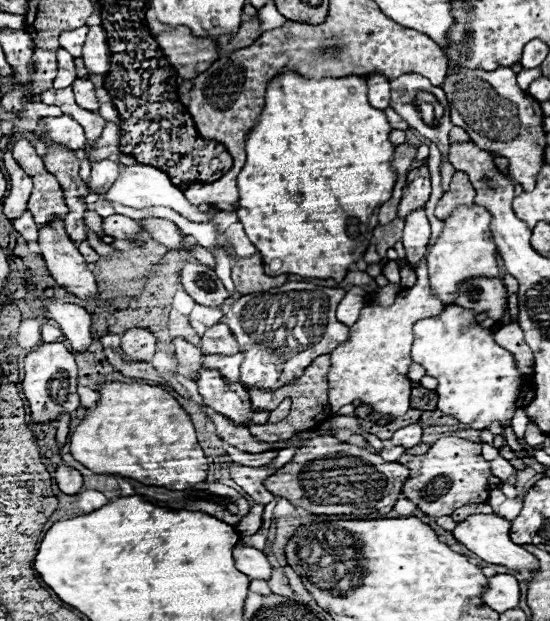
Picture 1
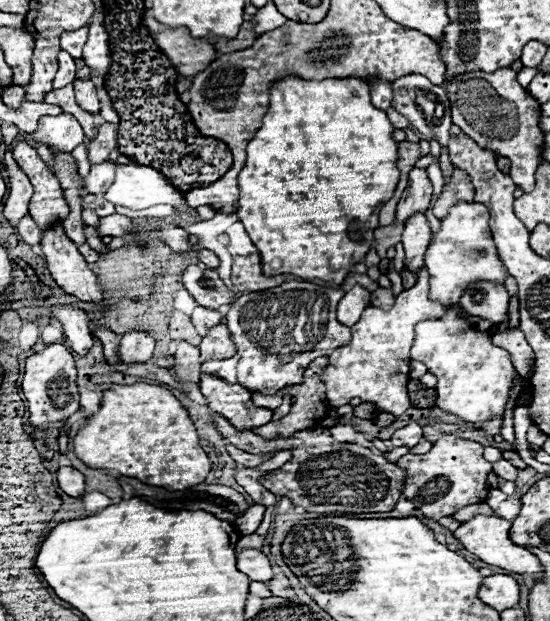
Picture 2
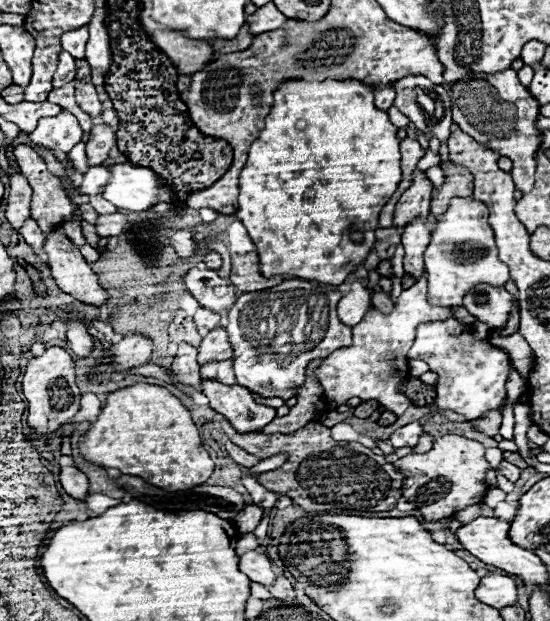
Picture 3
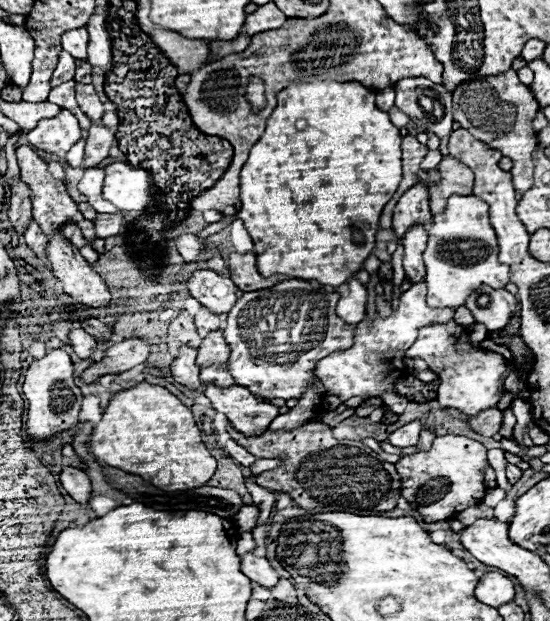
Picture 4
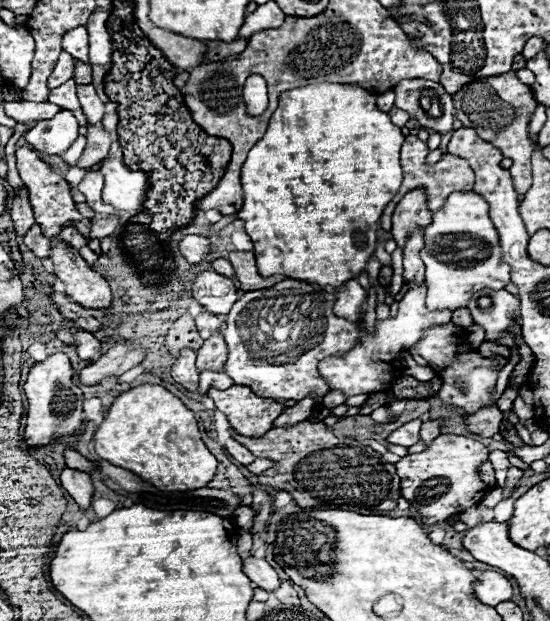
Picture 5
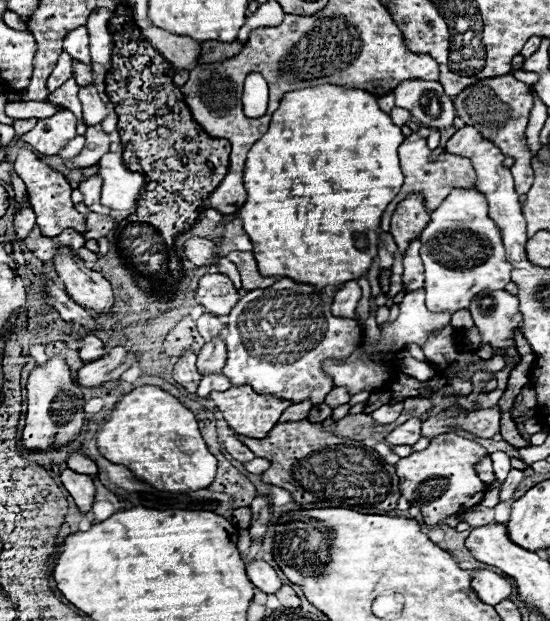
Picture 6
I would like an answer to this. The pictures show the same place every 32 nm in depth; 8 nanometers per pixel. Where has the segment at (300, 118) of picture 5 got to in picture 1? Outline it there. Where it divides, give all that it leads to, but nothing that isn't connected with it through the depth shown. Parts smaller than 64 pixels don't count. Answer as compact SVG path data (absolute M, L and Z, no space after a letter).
M284 72L280 76L276 76L274 80L268 82L266 88L266 106L264 112L260 116L258 126L250 132L248 140L246 140L246 164L238 174L238 188L240 188L240 200L238 200L238 218L244 224L244 230L250 238L250 242L258 248L262 262L266 264L264 272L268 276L278 276L278 274L298 274L302 278L322 278L322 280L336 280L342 282L342 278L348 272L348 266L358 262L366 248L370 246L372 240L372 230L368 228L370 218L374 216L376 208L382 206L386 200L390 200L396 178L390 160L394 158L394 144L390 142L390 124L386 120L386 114L382 110L376 110L370 106L368 102L368 86L364 78L358 76L346 76L346 78L322 78L322 80L310 80L304 78L296 72Z

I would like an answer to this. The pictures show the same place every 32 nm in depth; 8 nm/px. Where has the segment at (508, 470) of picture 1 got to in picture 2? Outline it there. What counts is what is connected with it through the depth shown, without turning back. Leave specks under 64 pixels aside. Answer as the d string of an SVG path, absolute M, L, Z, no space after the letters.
M500 458L496 464L494 464L494 468L492 468L498 476L502 476L502 478L506 478L506 480L516 480L518 478L518 468L516 466L512 466L508 460L504 460L504 458Z

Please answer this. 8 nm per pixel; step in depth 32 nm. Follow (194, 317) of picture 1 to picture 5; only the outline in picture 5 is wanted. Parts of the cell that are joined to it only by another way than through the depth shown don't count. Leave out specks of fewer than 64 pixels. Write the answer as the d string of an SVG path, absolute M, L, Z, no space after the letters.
M202 312L198 318L196 318L196 326L198 326L198 332L200 332L200 336L204 338L204 340L208 340L214 332L218 332L220 330L220 320L218 320L218 316L216 314L210 314L210 312Z

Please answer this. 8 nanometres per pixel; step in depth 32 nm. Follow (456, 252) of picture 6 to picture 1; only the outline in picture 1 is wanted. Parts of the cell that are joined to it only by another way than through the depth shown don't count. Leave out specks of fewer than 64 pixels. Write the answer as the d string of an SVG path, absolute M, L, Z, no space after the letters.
M478 204L456 208L454 214L444 220L444 228L426 256L432 294L438 296L442 304L452 304L458 298L458 286L466 280L472 280L474 276L490 276L498 280L502 278L496 262L496 244L490 232L490 220L490 212Z

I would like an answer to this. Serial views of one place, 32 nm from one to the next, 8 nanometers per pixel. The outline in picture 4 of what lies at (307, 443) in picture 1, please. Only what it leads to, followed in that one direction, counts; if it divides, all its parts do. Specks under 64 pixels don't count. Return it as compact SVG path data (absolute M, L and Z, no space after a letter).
M322 422L302 424L294 432L264 432L262 436L242 436L228 424L228 434L240 446L244 446L256 458L280 458L282 464L278 468L266 470L264 474L256 476L256 482L264 488L274 492L288 492L292 500L308 510L308 512L324 512L324 510L342 510L342 512L356 512L356 514L376 514L384 510L396 508L396 500L400 498L400 476L396 474L394 464L384 462L374 450L362 452L356 440L336 440L330 432L332 428Z

